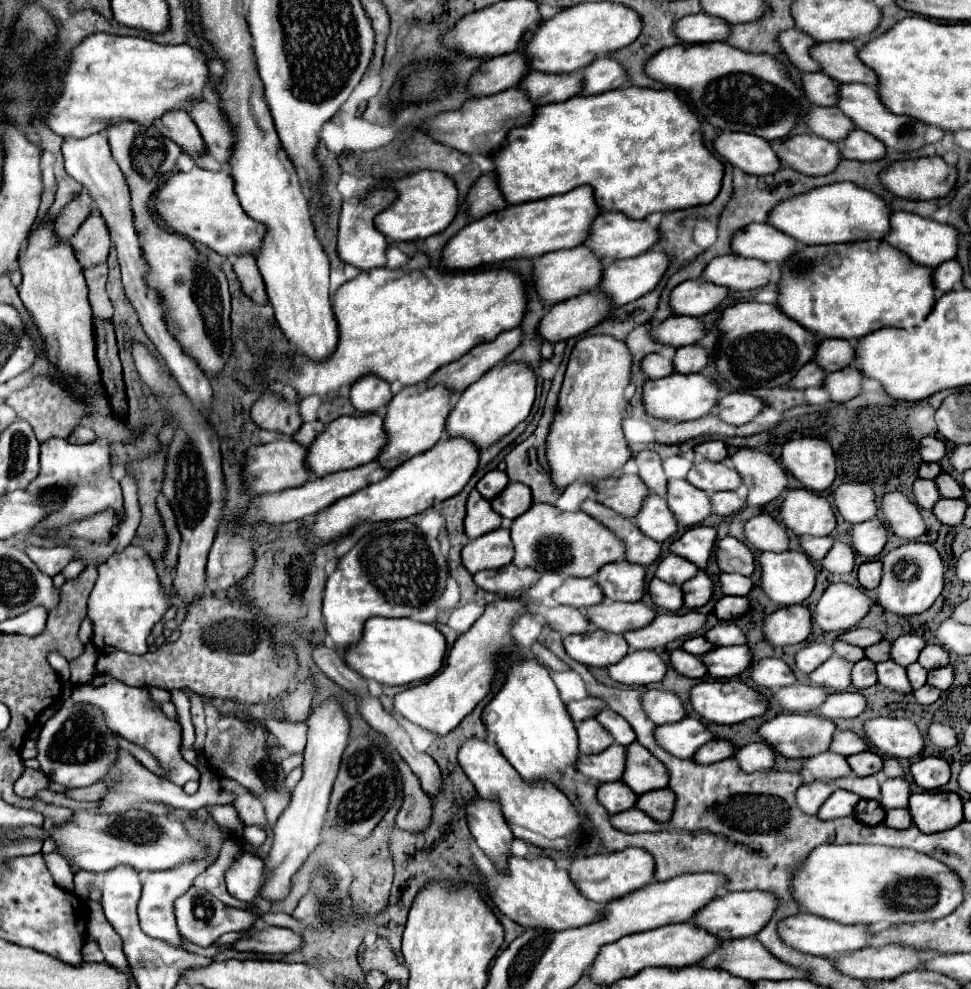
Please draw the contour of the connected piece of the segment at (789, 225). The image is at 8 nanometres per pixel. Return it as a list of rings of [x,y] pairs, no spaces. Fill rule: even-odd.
[[[838,182],[804,192],[802,196],[794,196],[790,200],[782,200],[782,204],[776,204],[770,210],[768,224],[802,244],[840,244],[868,238],[882,240],[886,232],[890,232],[888,218],[890,210],[882,198],[850,182]]]

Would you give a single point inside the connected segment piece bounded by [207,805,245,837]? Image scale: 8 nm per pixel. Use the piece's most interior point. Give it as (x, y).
(226, 816)

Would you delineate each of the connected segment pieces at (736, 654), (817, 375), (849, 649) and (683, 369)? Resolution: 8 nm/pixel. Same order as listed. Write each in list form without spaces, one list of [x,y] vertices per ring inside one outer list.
[[[718,646],[710,650],[710,654],[702,654],[700,658],[708,670],[708,676],[722,680],[742,674],[752,662],[748,646]]]
[[[804,364],[798,374],[794,376],[794,380],[790,380],[788,388],[792,390],[804,390],[804,388],[810,388],[810,386],[822,386],[824,382],[824,372],[816,366],[816,364]]]
[[[834,642],[834,654],[848,660],[848,662],[858,662],[864,658],[864,650],[858,648],[858,646],[852,646],[852,644],[846,644],[846,642]]]
[[[690,344],[690,346],[682,346],[676,350],[672,364],[674,364],[676,372],[692,374],[692,372],[700,372],[708,360],[710,360],[708,350],[704,350],[698,344]]]

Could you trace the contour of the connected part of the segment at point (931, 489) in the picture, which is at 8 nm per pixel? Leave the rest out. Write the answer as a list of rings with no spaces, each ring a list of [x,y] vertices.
[[[918,478],[912,486],[912,492],[914,492],[914,500],[920,508],[924,510],[932,510],[932,506],[940,500],[940,494],[938,494],[938,488],[934,484],[934,480],[922,480]]]

